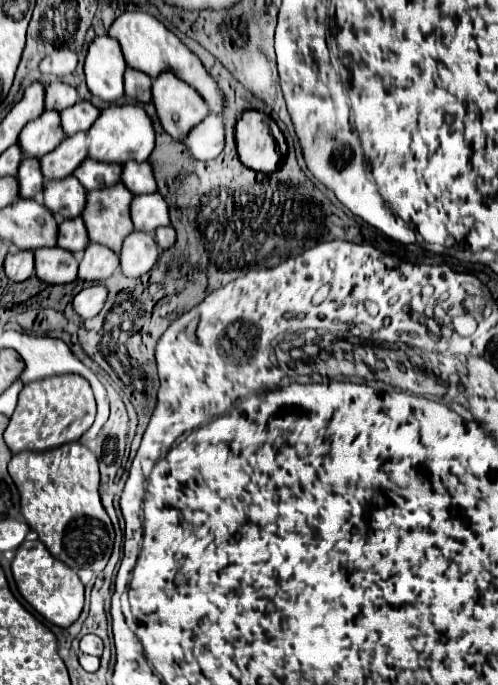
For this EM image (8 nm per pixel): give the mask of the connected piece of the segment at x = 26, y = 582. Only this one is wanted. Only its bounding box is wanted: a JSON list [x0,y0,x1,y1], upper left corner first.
[12,540,84,628]

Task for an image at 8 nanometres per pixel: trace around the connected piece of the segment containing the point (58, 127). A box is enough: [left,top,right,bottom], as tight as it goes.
[20,110,64,158]

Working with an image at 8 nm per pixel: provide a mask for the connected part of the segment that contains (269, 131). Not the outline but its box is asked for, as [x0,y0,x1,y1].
[236,110,288,174]

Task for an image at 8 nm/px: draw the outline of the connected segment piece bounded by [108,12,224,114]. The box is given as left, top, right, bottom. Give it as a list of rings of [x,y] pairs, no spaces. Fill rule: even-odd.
[[[124,12],[110,26],[108,34],[120,42],[120,46],[124,50],[124,58],[126,58],[130,68],[140,70],[140,72],[148,74],[150,78],[156,78],[164,70],[172,70],[180,80],[188,82],[192,88],[196,88],[204,96],[204,100],[208,102],[210,112],[222,114],[222,110],[224,110],[224,94],[218,88],[216,80],[208,74],[208,70],[204,68],[200,58],[174,32],[170,32],[160,20],[156,20],[152,14],[146,14],[146,12]]]

